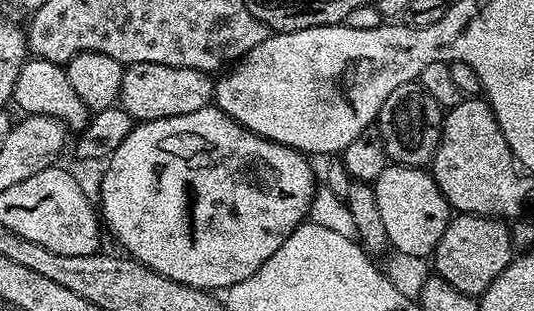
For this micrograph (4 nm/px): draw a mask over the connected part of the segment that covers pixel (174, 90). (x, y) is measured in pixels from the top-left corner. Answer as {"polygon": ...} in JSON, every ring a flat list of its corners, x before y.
{"polygon":[[132,62,124,69,118,105,123,107,136,123,152,122,173,116,189,116,201,108,212,105,215,82,206,70,173,68,169,64]]}

